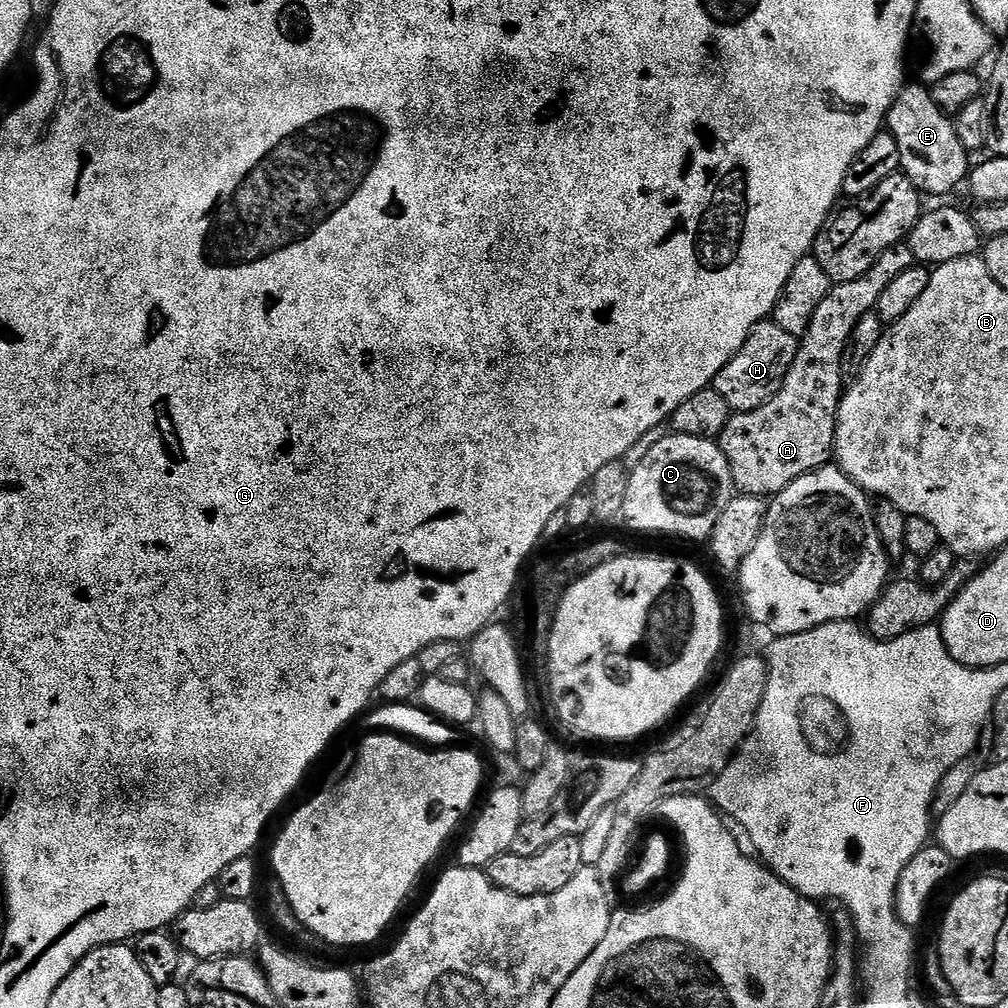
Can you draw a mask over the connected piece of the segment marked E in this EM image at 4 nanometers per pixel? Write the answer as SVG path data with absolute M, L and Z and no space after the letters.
M905 83L890 106L886 128L892 133L894 142L898 142L900 172L908 176L912 185L925 197L944 196L967 181L970 154L962 142L958 142L953 117L941 110L923 83Z

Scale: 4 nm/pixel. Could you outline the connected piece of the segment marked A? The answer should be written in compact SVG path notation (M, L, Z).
M901 242L882 253L862 278L854 278L854 282L833 284L826 298L822 298L814 319L810 321L806 334L800 340L800 348L786 374L783 388L778 390L774 398L770 398L770 402L758 406L758 410L737 412L728 419L718 443L722 454L726 454L732 483L739 495L765 498L777 496L779 492L786 490L786 486L790 486L790 482L802 478L816 468L825 467L833 459L836 446L836 415L840 409L841 395L846 388L846 382L840 373L842 350L846 350L851 341L854 326L858 326L858 318L875 309L878 298L882 298L882 290L886 290L886 286L890 286L890 282L894 282L894 278L898 278L902 270L915 267L917 263L914 253L910 251L907 242Z

